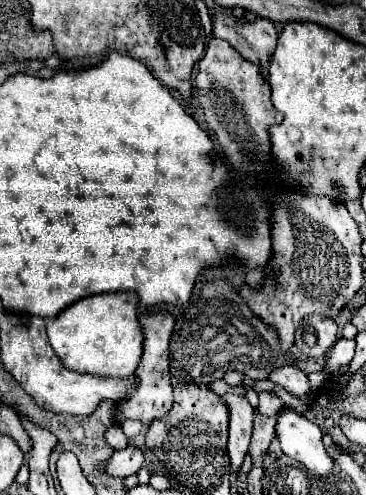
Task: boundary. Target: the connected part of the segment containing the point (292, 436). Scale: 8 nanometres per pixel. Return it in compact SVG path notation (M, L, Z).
M295 409L283 411L277 419L277 437L281 441L283 453L305 465L315 475L329 477L333 473L335 461L327 455L321 435L321 429L303 419Z

